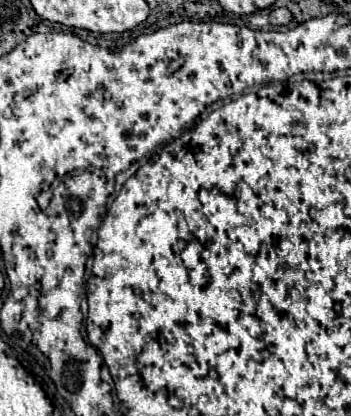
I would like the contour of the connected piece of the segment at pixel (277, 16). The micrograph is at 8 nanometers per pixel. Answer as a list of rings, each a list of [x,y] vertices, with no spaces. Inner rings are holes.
[[[274,9],[270,13],[270,23],[272,25],[288,25],[292,21],[292,13],[288,9]]]

